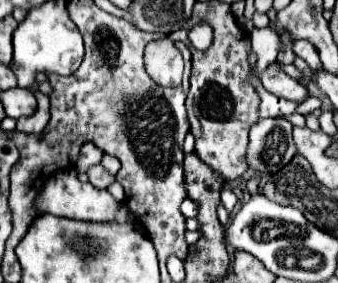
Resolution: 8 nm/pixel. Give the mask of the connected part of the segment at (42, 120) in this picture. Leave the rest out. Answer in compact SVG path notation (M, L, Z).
M37 91L35 97L39 101L39 107L37 107L37 111L35 111L33 117L21 117L17 121L17 131L19 133L39 135L45 129L45 125L49 123L49 119L51 119L51 113L49 113L49 97L45 93L41 93L41 91Z

